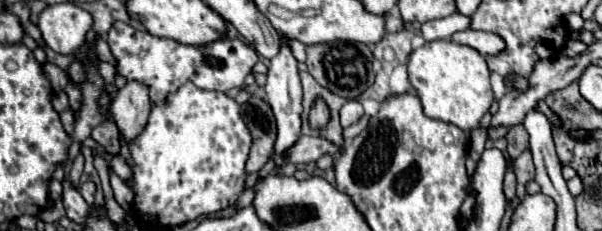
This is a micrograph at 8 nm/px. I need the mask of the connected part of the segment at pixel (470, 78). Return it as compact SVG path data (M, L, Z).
M439 39L425 43L409 55L409 81L423 103L423 111L431 119L453 123L461 129L475 129L481 117L493 103L493 91L489 81L489 67L485 57L473 47L453 43L451 39Z

